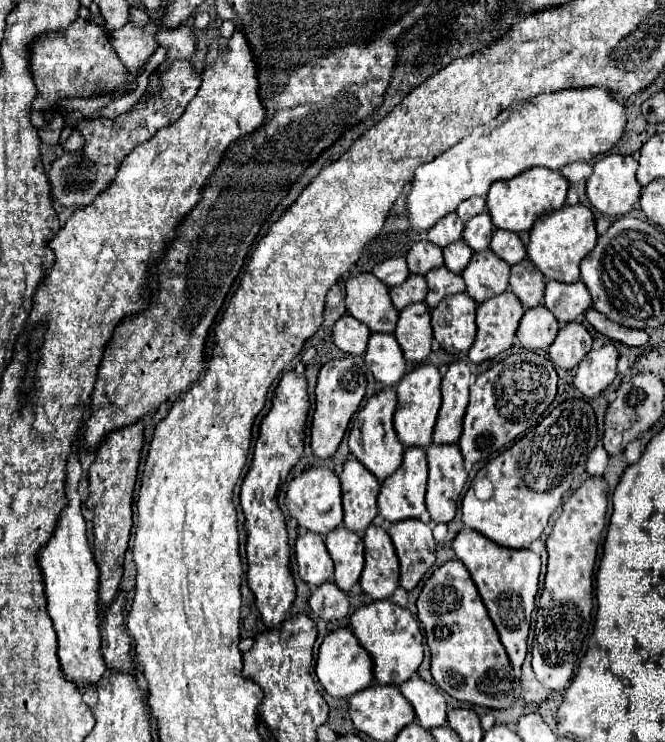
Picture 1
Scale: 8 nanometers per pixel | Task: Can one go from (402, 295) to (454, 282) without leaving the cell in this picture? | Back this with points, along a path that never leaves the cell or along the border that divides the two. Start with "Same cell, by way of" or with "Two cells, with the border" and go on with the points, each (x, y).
Two cells, with the border (425, 276), (427, 286), (429, 289), (427, 297), (425, 298), (425, 302)

